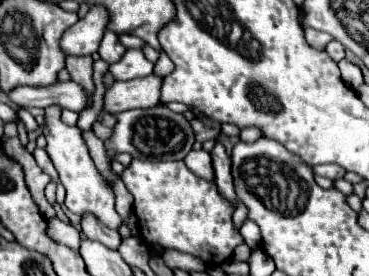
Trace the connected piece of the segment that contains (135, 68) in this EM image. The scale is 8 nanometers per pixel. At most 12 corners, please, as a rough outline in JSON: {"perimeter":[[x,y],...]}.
{"perimeter":[[126,50],[122,60],[110,66],[116,80],[148,76],[154,64],[142,50]]}

